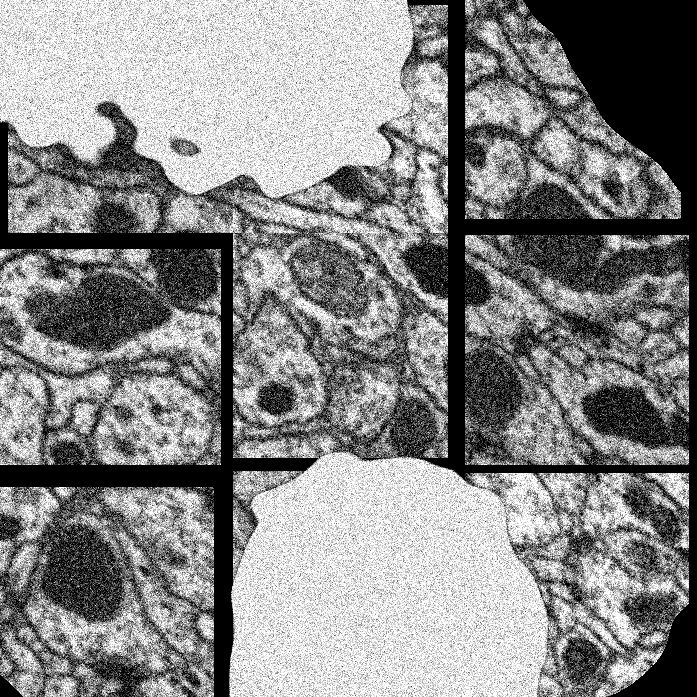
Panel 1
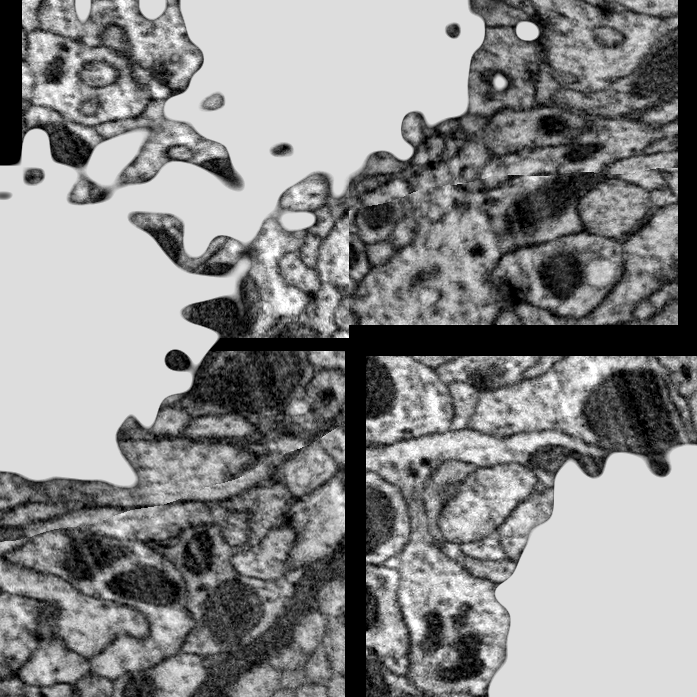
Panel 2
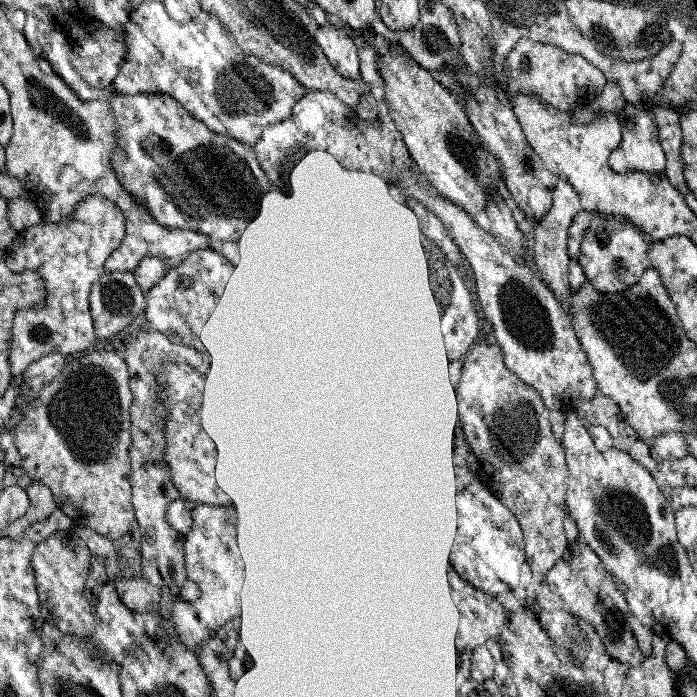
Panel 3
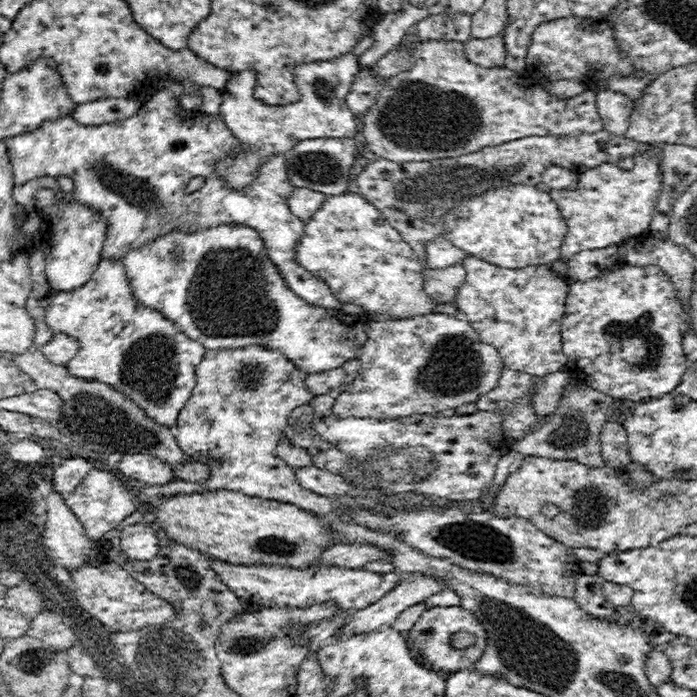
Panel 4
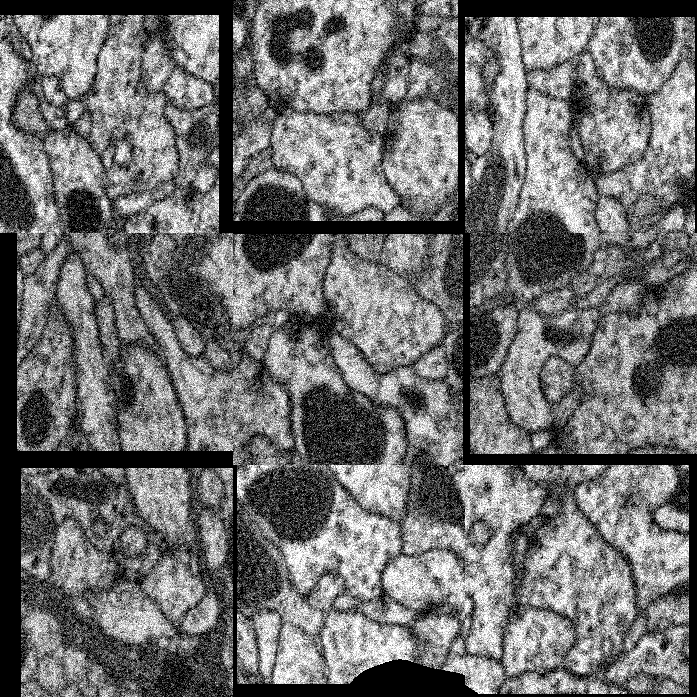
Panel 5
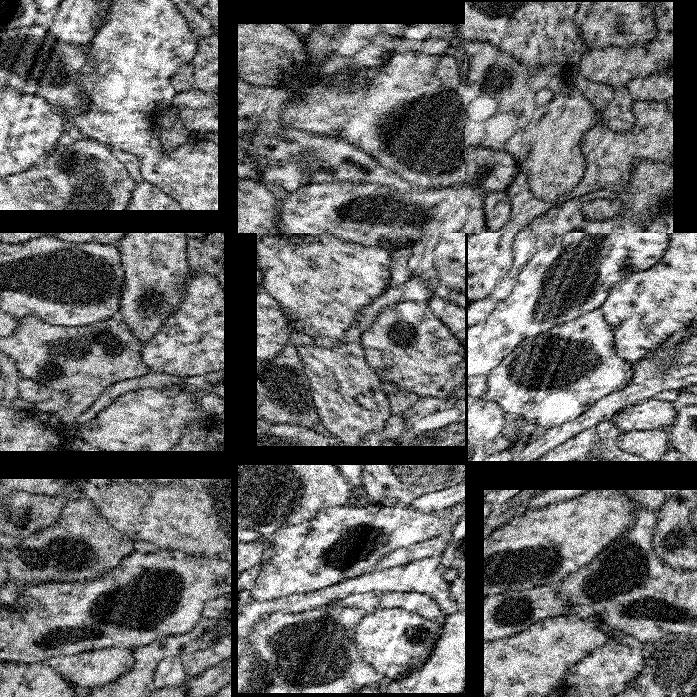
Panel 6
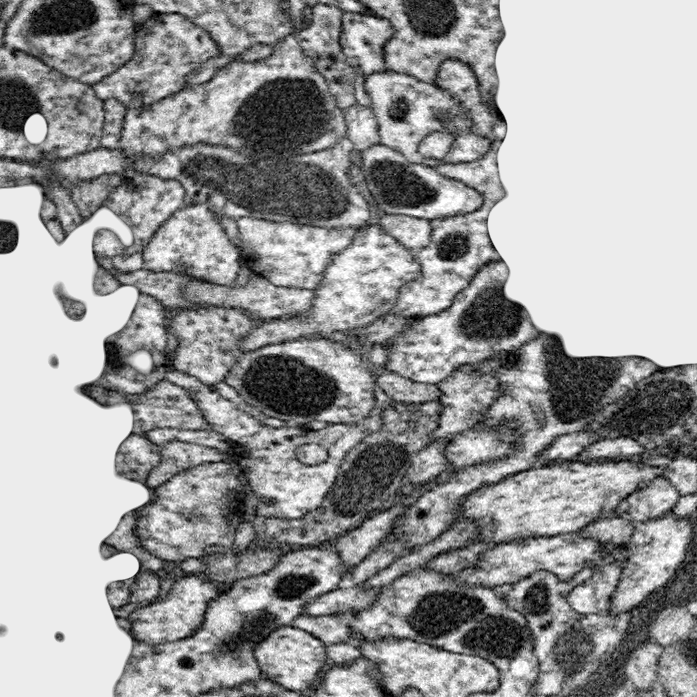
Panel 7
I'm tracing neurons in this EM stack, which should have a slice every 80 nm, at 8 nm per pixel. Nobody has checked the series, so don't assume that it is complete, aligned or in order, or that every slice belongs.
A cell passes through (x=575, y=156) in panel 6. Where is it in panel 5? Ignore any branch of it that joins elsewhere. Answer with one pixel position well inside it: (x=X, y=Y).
(x=568, y=335)

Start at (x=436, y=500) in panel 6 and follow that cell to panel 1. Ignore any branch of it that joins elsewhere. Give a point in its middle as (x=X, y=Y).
(x=331, y=234)

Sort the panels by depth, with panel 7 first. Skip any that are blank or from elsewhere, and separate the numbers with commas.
7, 2, 5, 4, 3, 1, 6

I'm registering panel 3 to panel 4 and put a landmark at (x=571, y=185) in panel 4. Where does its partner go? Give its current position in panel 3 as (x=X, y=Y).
(x=196, y=531)

